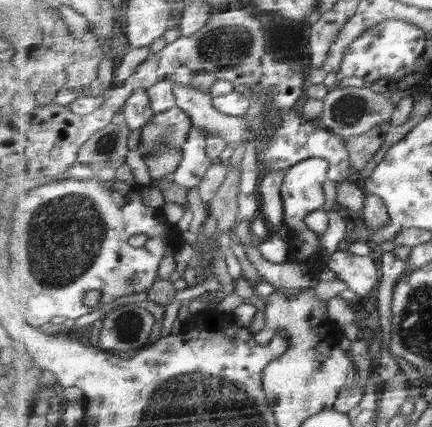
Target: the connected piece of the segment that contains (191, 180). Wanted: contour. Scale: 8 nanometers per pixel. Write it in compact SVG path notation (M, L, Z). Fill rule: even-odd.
M194 126L190 131L188 142L183 146L184 160L174 174L174 181L180 186L198 188L212 166L212 158L206 152L208 132Z

